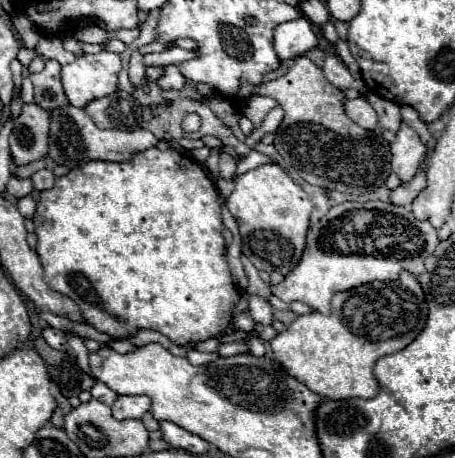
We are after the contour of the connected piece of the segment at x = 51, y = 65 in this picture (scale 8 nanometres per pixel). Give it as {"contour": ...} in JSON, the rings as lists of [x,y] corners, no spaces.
{"contour":[[[46,61],[44,69],[40,73],[32,73],[30,79],[34,83],[34,103],[38,103],[44,111],[50,113],[54,109],[68,105],[68,99],[60,81],[58,61]]]}

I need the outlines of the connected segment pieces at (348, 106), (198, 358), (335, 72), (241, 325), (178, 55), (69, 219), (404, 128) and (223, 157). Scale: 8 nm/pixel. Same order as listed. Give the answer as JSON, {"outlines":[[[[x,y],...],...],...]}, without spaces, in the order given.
{"outlines":[[[[356,97],[356,99],[344,99],[342,101],[346,115],[358,123],[360,127],[374,131],[378,127],[378,115],[374,111],[374,107],[364,99],[364,97]]],[[[192,349],[192,351],[186,355],[186,359],[188,359],[192,365],[204,365],[204,363],[214,361],[214,353],[200,353],[200,351]]],[[[328,55],[326,61],[324,61],[322,71],[324,71],[326,79],[328,79],[334,87],[338,87],[338,89],[350,89],[350,87],[352,87],[352,89],[358,89],[360,93],[364,93],[364,83],[362,83],[362,81],[356,81],[356,79],[348,73],[346,65],[342,63],[342,59],[340,59],[338,55]]],[[[240,313],[234,317],[234,323],[224,331],[224,333],[232,333],[234,329],[242,329],[242,331],[252,331],[254,329],[254,321],[248,317],[248,313]]],[[[172,47],[161,52],[146,54],[144,56],[144,64],[146,66],[178,65],[178,63],[182,63],[182,61],[187,61],[198,55],[198,53],[192,50]]],[[[158,147],[146,149],[142,153],[136,153],[130,161],[124,163],[110,163],[110,161],[88,161],[84,167],[72,169],[68,175],[58,177],[56,185],[48,191],[42,191],[38,195],[38,209],[34,215],[38,245],[36,253],[40,255],[40,263],[44,269],[44,281],[58,293],[68,295],[74,299],[74,303],[82,309],[86,321],[96,327],[98,331],[104,331],[112,337],[124,337],[132,335],[138,329],[154,329],[166,335],[176,345],[186,343],[200,343],[210,337],[220,335],[228,323],[232,321],[232,307],[240,299],[238,289],[234,287],[230,269],[226,265],[224,257],[224,239],[222,239],[222,219],[220,219],[220,203],[218,203],[218,191],[212,179],[204,173],[204,169],[194,161],[192,157],[176,151],[166,149],[160,151]]],[[[402,123],[396,133],[394,143],[390,145],[390,153],[392,153],[392,159],[390,159],[392,171],[402,181],[410,181],[416,175],[416,171],[420,169],[428,149],[420,141],[416,131],[412,131],[406,123]]],[[[228,151],[220,153],[220,177],[226,181],[236,177],[236,157],[230,155]]]]}

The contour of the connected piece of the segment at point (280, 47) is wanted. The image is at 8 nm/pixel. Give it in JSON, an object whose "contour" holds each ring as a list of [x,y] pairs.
{"contour":[[[304,17],[286,21],[274,27],[274,51],[280,61],[294,59],[316,45],[318,45],[318,39],[310,29],[310,21]]]}

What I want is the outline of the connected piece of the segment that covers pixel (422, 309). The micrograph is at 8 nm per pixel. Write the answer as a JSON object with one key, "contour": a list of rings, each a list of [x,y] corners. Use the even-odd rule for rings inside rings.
{"contour":[[[402,273],[398,281],[388,283],[374,281],[350,291],[336,293],[332,299],[330,315],[322,315],[318,311],[300,315],[294,323],[288,325],[286,331],[278,333],[270,341],[270,347],[282,369],[288,375],[294,375],[300,383],[304,383],[310,391],[314,391],[322,399],[352,399],[352,397],[372,399],[378,393],[378,383],[372,373],[376,359],[398,353],[408,343],[412,343],[416,335],[424,329],[426,317],[428,307],[418,279],[412,277],[410,273]]]}

